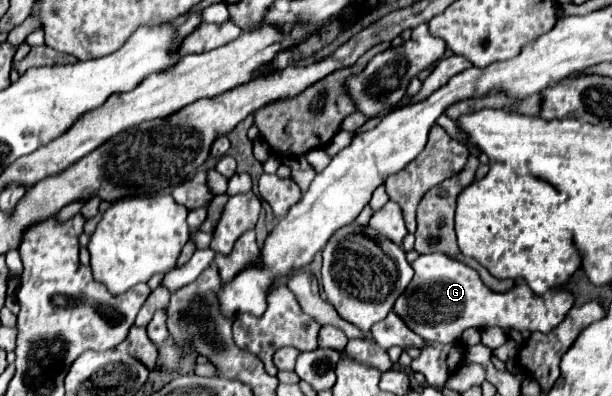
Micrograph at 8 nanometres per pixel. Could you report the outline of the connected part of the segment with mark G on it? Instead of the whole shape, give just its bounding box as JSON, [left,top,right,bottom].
[394,252,574,344]

